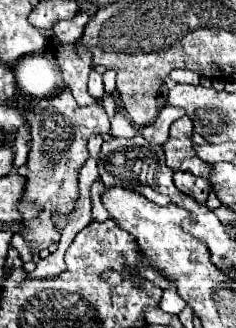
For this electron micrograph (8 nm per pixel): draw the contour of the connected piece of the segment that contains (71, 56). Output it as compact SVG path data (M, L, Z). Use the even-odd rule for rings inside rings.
M82 43L60 45L56 51L56 61L60 65L64 83L72 91L76 103L78 105L94 103L96 99L90 97L88 89L86 89L88 73L92 71L92 55L90 55L88 47L84 47Z

